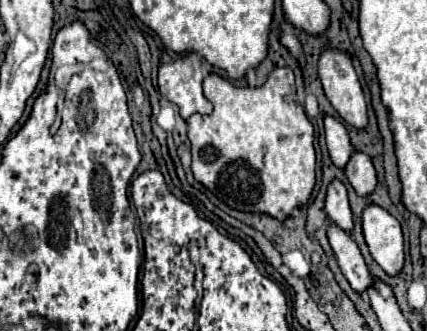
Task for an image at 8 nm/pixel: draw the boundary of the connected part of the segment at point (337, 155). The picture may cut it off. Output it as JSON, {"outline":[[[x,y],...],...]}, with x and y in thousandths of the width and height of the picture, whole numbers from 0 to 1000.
{"outline":[[[763,353],[759,384],[763,384],[763,438],[768,438],[773,480],[787,505],[806,511],[806,492],[815,492],[815,468],[824,468],[829,456],[820,432],[820,408],[810,384],[782,353]]]}

